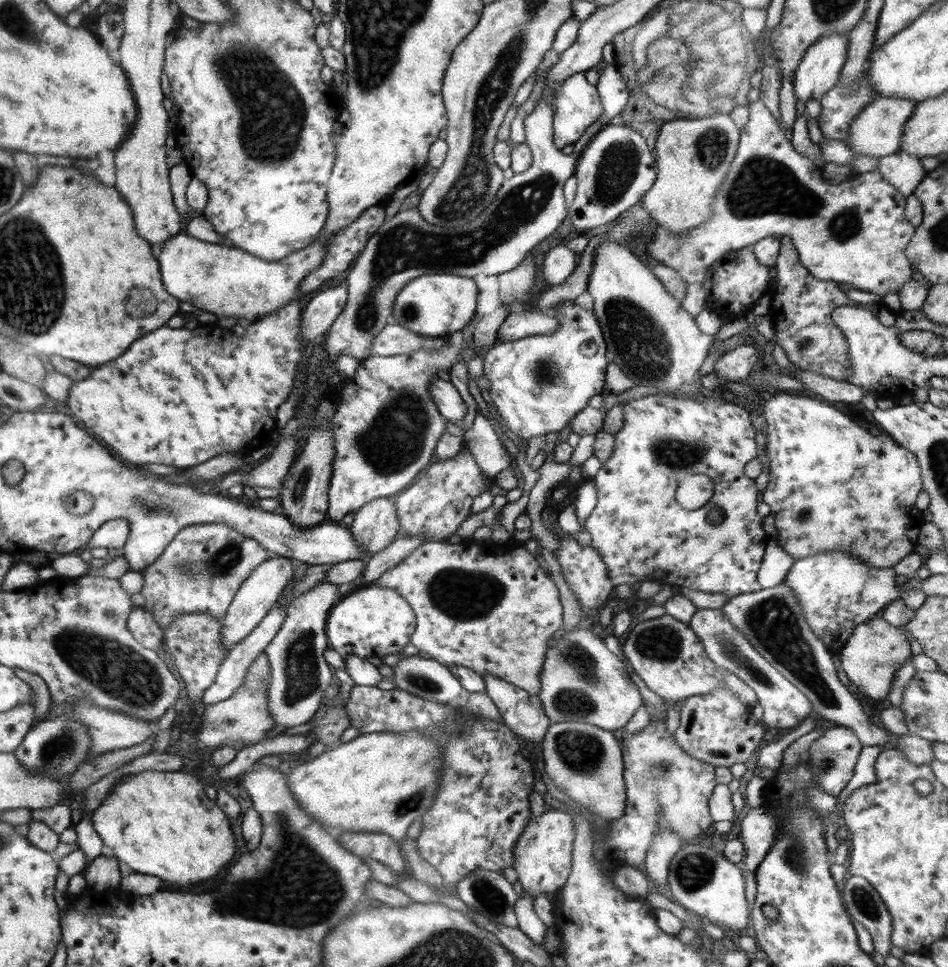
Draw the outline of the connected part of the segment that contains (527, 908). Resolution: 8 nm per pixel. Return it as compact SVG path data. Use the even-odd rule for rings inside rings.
M524 892L520 898L516 899L514 905L514 913L516 921L518 921L518 928L524 932L536 945L544 948L543 939L546 934L546 925L536 915L534 907L532 906L533 897L530 893Z

